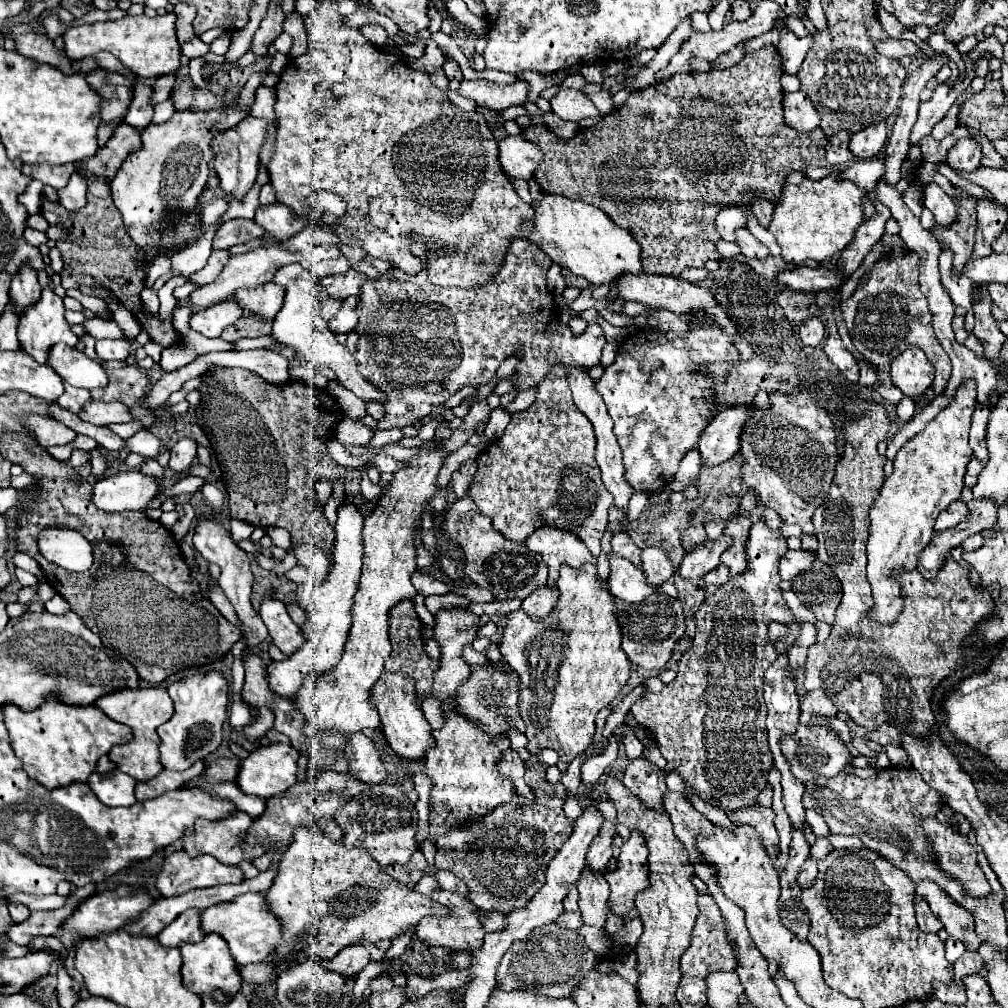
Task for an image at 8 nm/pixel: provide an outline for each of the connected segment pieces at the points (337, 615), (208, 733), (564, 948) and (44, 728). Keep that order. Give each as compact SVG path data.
M342 502L338 506L338 522L336 522L336 540L332 548L332 566L326 572L324 582L318 586L314 592L312 604L306 608L310 622L304 626L306 630L306 642L304 646L284 658L282 662L270 662L268 666L268 680L270 688L288 698L298 698L298 692L308 676L318 678L334 666L342 652L344 644L352 626L352 596L358 590L358 578L360 578L360 568L362 568L362 530L364 530L364 516L358 510L354 502Z
M212 670L172 682L168 694L174 700L174 716L156 730L162 740L162 766L168 770L186 770L222 744L222 726L228 718L230 704L230 684L222 672Z
M556 924L542 926L530 934L530 938L514 942L504 954L498 974L496 988L500 990L530 990L532 994L544 994L552 998L570 998L574 986L596 966L594 952L576 938L574 930L558 928Z
M48 698L32 712L6 706L4 724L24 772L48 790L68 786L70 782L88 782L90 774L96 772L98 758L108 754L114 744L126 744L132 738L130 726L110 720L98 706L70 706L58 702L58 698Z

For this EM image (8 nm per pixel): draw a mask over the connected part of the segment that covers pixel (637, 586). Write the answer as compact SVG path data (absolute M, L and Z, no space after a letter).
M607 526L604 538L602 538L602 552L610 554L610 592L612 592L612 596L616 596L624 602L636 604L636 602L642 602L650 594L658 594L660 588L650 586L640 568L636 568L632 562L616 556L610 550L611 538L612 533Z

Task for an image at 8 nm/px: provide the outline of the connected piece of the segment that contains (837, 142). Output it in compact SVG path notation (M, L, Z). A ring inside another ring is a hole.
M846 130L836 132L834 136L830 136L830 142L826 146L826 158L830 166L844 166L852 160L850 154L850 134L846 134Z

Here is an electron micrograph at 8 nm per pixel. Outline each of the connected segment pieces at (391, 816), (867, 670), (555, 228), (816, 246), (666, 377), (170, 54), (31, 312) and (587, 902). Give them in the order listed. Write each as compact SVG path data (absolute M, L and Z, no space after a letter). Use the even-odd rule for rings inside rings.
M378 784L366 794L352 798L342 810L336 812L338 824L344 830L344 844L364 846L372 858L386 868L388 864L408 864L412 854L420 850L416 840L418 832L418 812L406 792L392 784Z
M872 402L872 408L858 418L844 418L844 452L836 464L832 488L814 512L814 528L818 538L818 560L826 562L842 584L842 602L836 610L832 634L824 644L814 644L808 650L804 664L806 690L822 688L834 700L840 712L862 724L866 730L890 722L900 732L912 736L928 736L936 720L930 710L934 686L962 664L962 644L974 630L978 620L994 610L990 596L992 586L974 586L968 570L946 560L934 580L922 578L916 570L892 570L892 578L902 588L904 610L894 624L882 626L870 618L874 598L866 580L866 538L868 510L882 486L884 456L878 454L878 442L888 438L890 416L882 402Z
M542 194L540 202L534 202L534 230L530 232L530 242L538 244L540 250L544 250L552 262L568 268L576 276L584 276L592 284L612 284L620 274L634 272L640 274L640 244L632 238L632 234L626 228L616 226L598 206L570 200L562 194Z
M836 174L822 180L804 180L802 184L786 184L780 194L780 202L774 206L772 222L768 232L776 238L782 248L784 262L798 266L812 258L828 262L836 250L842 250L852 238L858 224L862 224L862 198L864 190L854 186L850 180L838 182Z
M698 328L686 336L658 330L638 330L626 338L618 348L618 358L606 366L604 376L594 382L594 388L604 398L608 414L614 420L614 434L624 454L624 478L636 492L652 494L666 486L678 470L682 456L698 444L698 438L706 424L712 420L716 404L712 400L712 380L698 370L704 362L738 362L738 350L732 346L730 336L718 328Z
M166 12L156 18L148 18L146 14L142 14L124 16L122 20L72 26L64 32L64 52L72 60L94 56L98 52L110 52L136 76L142 78L164 76L180 68L180 46L174 32L174 20L176 20L174 12Z
M48 286L42 288L42 294L38 298L38 302L30 304L24 314L20 316L20 324L18 324L18 340L24 348L26 354L30 354L36 362L44 364L46 362L46 356L48 356L48 348L54 346L56 342L66 342L68 346L76 346L78 342L78 336L70 330L70 324L64 316L66 308L62 304L62 298L56 296Z
M584 870L578 882L578 892L580 892L578 908L582 914L582 924L604 928L608 918L608 896L610 896L608 882L604 880L604 876L596 876Z

